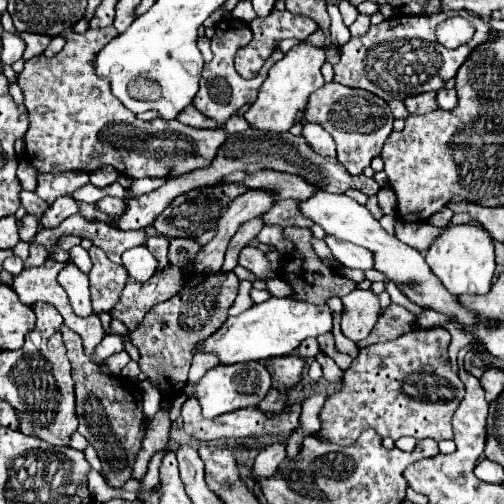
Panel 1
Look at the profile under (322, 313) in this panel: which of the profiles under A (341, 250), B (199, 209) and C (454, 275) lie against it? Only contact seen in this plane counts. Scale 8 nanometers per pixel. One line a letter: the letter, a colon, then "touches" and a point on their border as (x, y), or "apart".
A: apart
B: apart
C: apart

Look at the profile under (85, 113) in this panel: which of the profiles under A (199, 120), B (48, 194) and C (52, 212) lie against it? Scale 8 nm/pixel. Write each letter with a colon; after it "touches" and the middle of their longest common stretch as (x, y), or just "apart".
A: touches (197, 128)
B: touches (64, 171)
C: apart

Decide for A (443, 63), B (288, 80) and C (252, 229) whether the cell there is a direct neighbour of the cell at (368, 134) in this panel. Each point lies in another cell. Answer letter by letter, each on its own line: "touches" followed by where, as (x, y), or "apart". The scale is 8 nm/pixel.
A: touches (362, 89)
B: touches (308, 98)
C: apart

